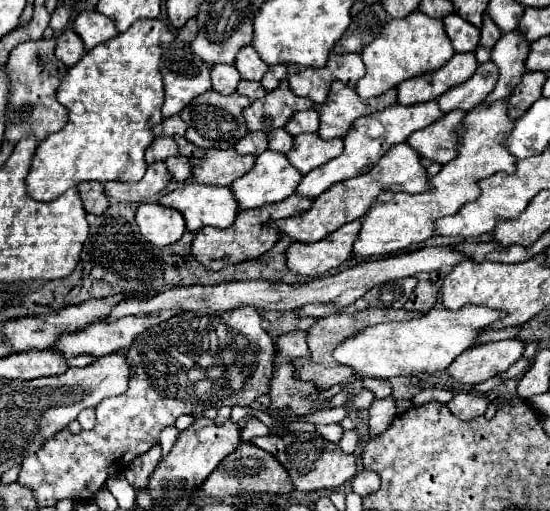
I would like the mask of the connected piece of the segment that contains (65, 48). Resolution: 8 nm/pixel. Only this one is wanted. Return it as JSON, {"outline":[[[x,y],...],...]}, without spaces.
{"outline":[[[63,30],[63,34],[57,38],[57,50],[55,56],[65,64],[65,66],[75,66],[85,54],[83,40],[73,32],[73,30]]]}

